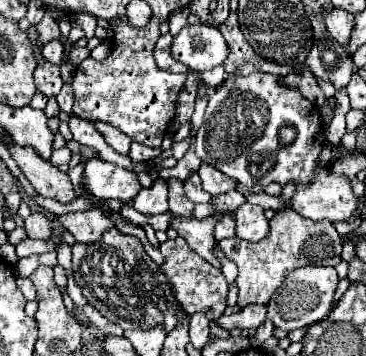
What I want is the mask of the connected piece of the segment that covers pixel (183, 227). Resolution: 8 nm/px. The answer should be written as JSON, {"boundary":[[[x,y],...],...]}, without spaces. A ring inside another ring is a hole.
{"boundary":[[[234,212],[219,215],[209,215],[205,219],[185,219],[185,217],[179,217],[179,215],[173,215],[171,217],[171,223],[169,227],[173,227],[179,237],[183,237],[189,247],[193,251],[197,251],[205,261],[209,261],[211,265],[219,267],[219,261],[215,259],[215,255],[211,253],[211,247],[215,243],[215,237],[213,237],[213,227],[217,225],[217,221],[223,216],[230,216],[234,218]]]}

